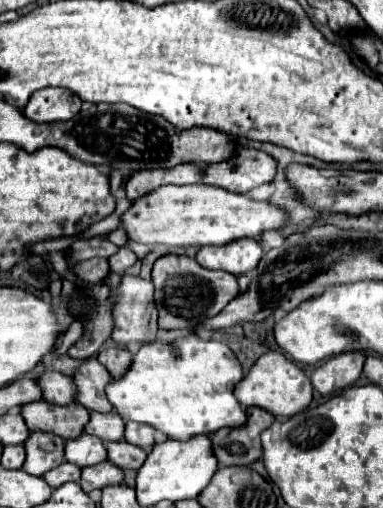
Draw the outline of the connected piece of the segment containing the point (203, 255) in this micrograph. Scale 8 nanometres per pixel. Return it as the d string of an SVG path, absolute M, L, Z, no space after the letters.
M237 239L223 247L201 247L197 251L197 263L207 269L223 269L235 275L253 271L263 257L263 249L255 239Z

